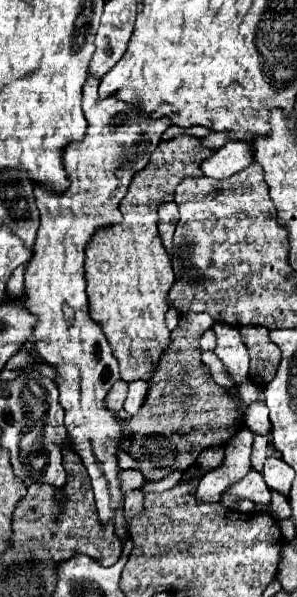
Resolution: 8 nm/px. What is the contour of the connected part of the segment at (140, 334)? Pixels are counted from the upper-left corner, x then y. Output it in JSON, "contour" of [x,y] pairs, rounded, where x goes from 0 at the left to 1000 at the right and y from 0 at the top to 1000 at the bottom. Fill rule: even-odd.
{"contour":[[[599,228],[586,238],[539,238],[492,285],[465,288],[411,335],[418,372],[343,382],[290,415],[290,469],[310,536],[337,543],[357,570],[404,606],[418,640],[505,640],[545,590],[572,580],[572,553],[552,526],[566,523],[566,489],[586,476],[572,429],[532,395],[532,345],[586,335],[586,315],[613,298],[673,298],[673,275],[714,251],[680,248],[653,228]]]}

